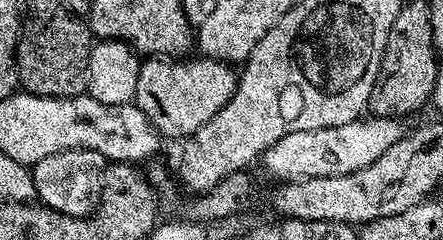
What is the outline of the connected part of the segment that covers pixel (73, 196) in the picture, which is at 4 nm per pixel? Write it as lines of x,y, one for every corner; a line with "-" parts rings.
63,150
54,152
54,156
46,156
46,160
38,160
38,164
30,167
36,198
51,210
75,218
89,217
100,202
104,187
104,170
110,165
97,150

